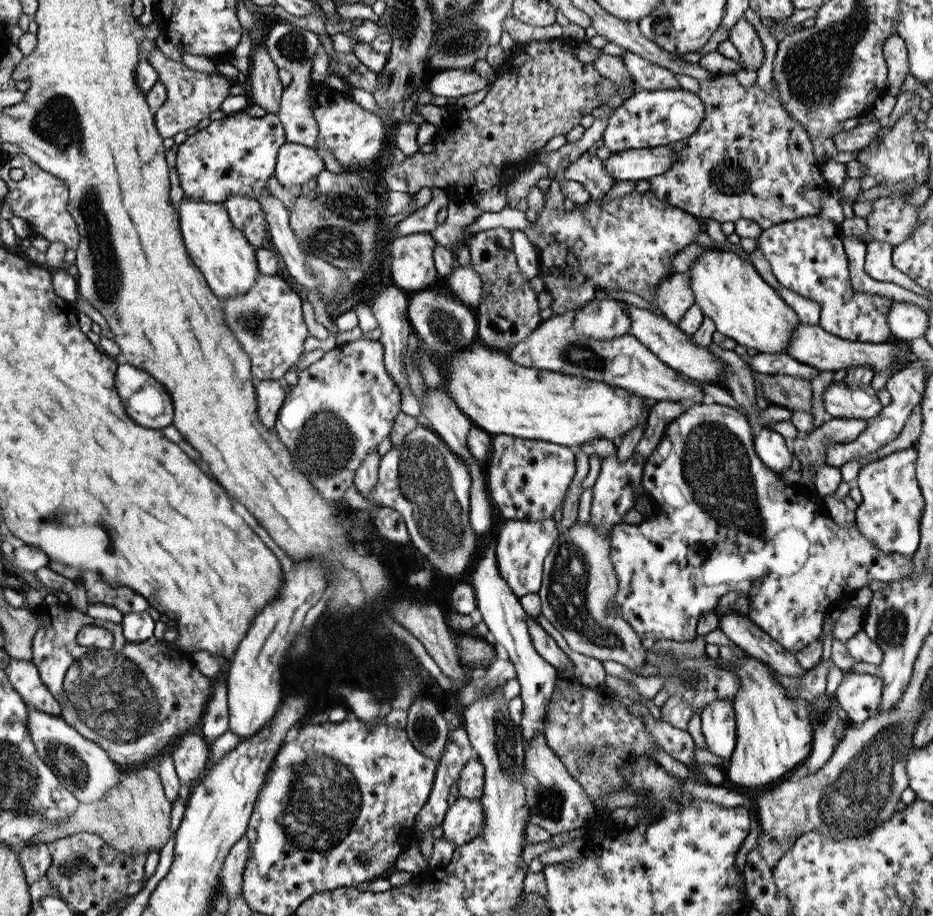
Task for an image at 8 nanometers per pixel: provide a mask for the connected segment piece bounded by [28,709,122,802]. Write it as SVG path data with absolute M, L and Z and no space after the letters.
M29 709L28 732L38 756L52 769L58 780L74 792L78 802L100 800L110 788L122 782L122 767L113 761L106 749L79 733L62 716Z

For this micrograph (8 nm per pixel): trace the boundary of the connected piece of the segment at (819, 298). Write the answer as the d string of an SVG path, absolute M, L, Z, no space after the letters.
M817 215L775 224L763 230L758 240L760 250L781 286L822 305L819 325L824 331L844 340L874 344L890 342L894 337L888 324L888 309L894 300L852 290L842 236L839 225Z

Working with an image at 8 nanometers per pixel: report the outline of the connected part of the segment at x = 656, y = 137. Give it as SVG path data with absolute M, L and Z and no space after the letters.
M637 87L635 93L620 108L616 108L608 120L608 126L602 134L604 153L616 153L632 148L654 148L670 145L696 132L704 120L705 106L698 95L683 89L645 90Z

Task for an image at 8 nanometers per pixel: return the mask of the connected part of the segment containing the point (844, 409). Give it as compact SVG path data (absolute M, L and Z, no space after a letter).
M844 380L830 383L822 394L822 400L827 417L834 419L855 418L869 421L882 409L872 383L848 385Z

